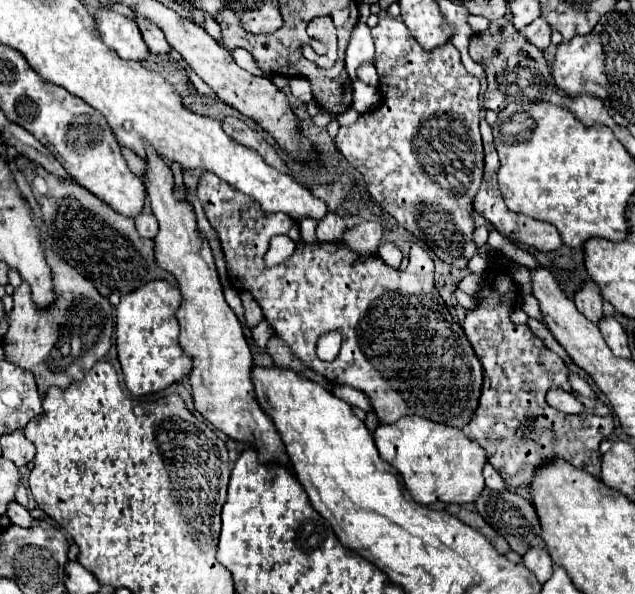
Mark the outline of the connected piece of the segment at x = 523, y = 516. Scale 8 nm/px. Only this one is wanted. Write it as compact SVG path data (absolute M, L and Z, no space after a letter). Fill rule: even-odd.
M484 488L484 492L476 498L474 502L478 514L500 534L508 540L510 548L514 552L518 552L520 556L528 550L528 548L544 548L544 542L540 538L540 524L538 524L538 516L536 510L532 506L530 500L522 498L520 494L512 492L512 490L502 490L502 492L494 492Z

